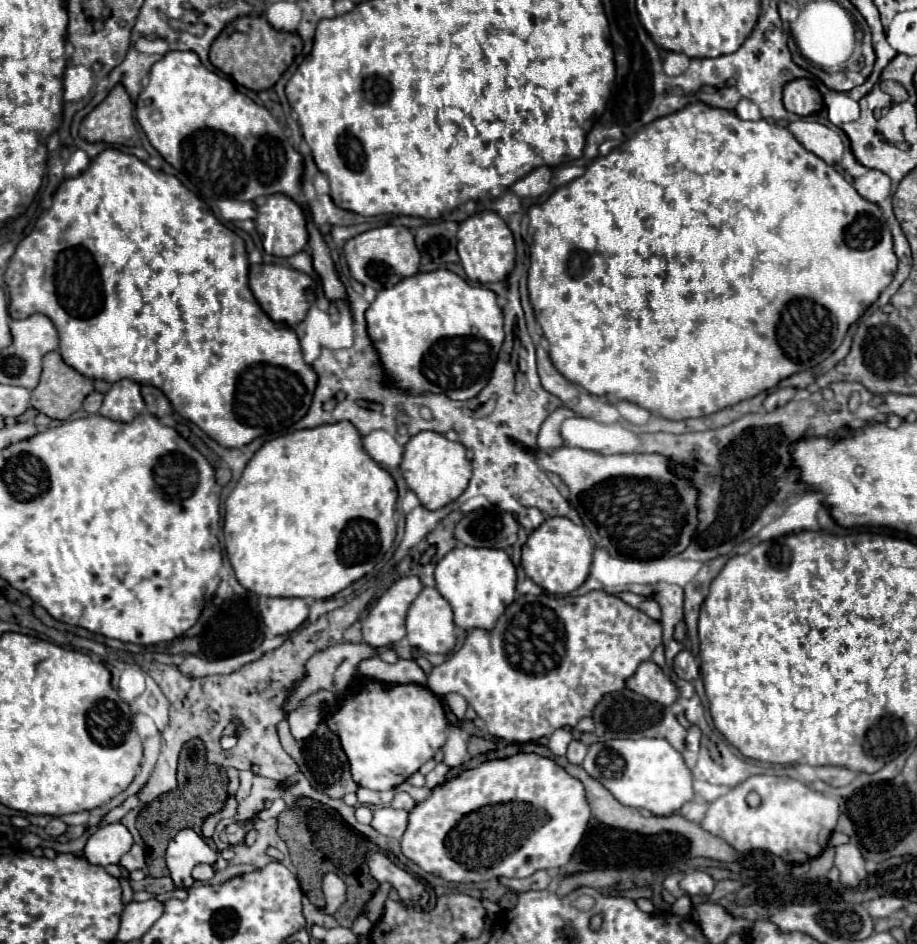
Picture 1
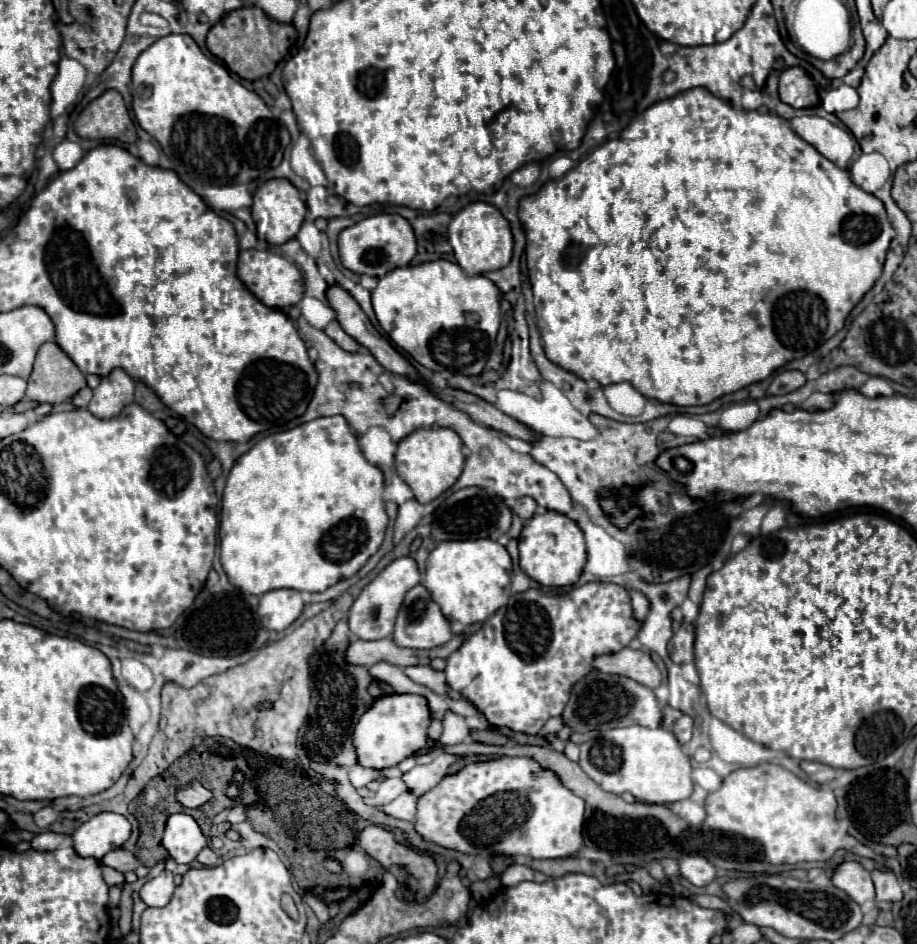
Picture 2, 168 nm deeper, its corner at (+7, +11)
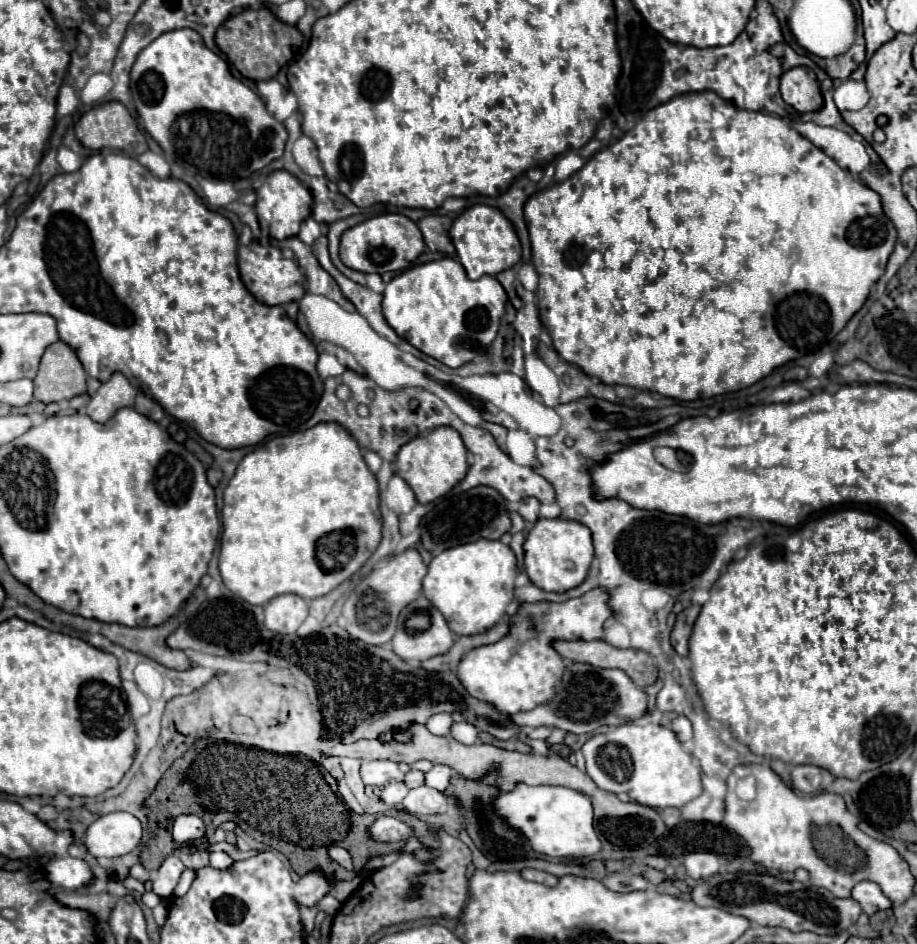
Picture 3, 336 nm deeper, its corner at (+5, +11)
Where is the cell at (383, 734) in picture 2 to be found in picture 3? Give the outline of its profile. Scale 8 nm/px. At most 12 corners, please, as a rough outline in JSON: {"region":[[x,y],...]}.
{"region":[[406,726],[390,728],[380,742],[410,742]]}

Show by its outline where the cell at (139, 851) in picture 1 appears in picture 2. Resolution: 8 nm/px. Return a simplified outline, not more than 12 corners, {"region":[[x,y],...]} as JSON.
{"region":[[120,848],[102,858],[102,864],[126,874],[136,870],[138,860]]}

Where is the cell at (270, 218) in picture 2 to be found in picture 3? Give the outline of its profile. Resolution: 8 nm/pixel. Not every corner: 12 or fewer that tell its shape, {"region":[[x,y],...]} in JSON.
{"region":[[286,170],[258,188],[260,228],[296,236],[310,216],[310,190]]}

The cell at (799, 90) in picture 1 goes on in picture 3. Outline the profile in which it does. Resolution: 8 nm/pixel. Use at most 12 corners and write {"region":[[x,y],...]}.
{"region":[[806,66],[782,74],[782,100],[798,112],[824,104],[816,74]]}

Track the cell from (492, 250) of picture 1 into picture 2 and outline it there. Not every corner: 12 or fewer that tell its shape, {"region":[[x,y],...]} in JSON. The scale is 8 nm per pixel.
{"region":[[472,202],[448,242],[468,276],[504,268],[512,232],[500,210]]}

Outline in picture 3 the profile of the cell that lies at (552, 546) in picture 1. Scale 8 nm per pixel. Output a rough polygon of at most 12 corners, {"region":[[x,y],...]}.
{"region":[[540,518],[526,534],[524,568],[548,592],[586,578],[592,534]]}

